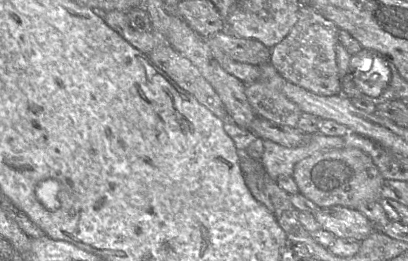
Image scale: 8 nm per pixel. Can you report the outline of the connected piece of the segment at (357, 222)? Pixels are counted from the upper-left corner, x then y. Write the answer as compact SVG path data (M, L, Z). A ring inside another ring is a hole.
M343 206L320 208L314 215L321 229L335 237L363 241L375 226L358 210Z

